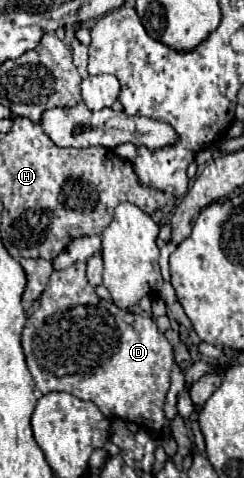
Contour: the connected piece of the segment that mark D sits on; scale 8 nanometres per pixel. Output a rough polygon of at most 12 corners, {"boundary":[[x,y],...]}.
{"boundary":[[51,274],[21,342],[43,394],[161,438],[173,348],[153,318]]}

